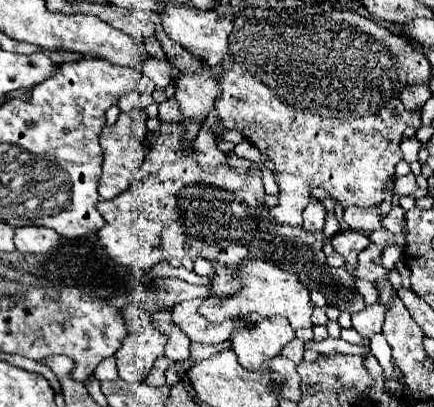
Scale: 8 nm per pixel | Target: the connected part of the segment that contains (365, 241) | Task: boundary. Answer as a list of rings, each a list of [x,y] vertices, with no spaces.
[[[343,231],[343,233],[333,235],[329,239],[329,243],[333,245],[335,253],[339,253],[339,255],[345,257],[347,271],[353,275],[357,255],[359,255],[359,251],[363,251],[369,245],[369,237],[363,235],[363,233],[359,233],[359,231]]]

